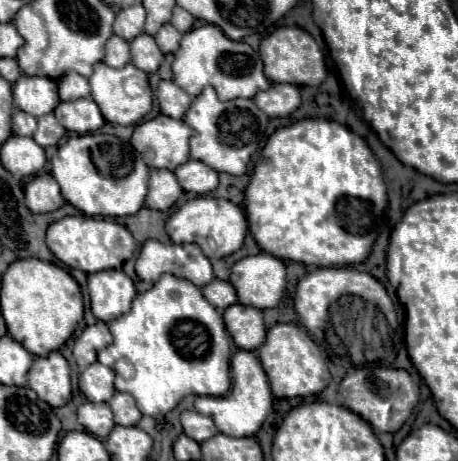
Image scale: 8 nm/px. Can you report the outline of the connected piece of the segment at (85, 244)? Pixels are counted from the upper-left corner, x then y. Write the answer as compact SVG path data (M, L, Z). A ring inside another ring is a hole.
M87 215L63 217L51 223L47 229L45 243L61 263L73 269L81 269L85 273L95 273L103 269L121 269L121 265L133 255L137 247L133 235L123 225L107 219L93 219Z

